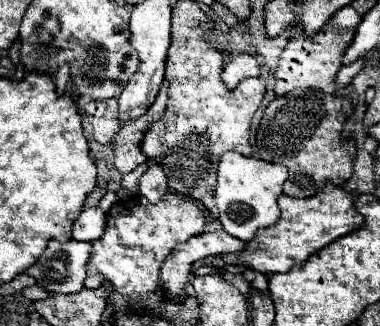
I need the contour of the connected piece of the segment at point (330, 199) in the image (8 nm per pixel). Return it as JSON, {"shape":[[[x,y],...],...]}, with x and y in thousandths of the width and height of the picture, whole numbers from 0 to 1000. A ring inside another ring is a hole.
{"shape":[[[861,561],[850,586],[813,610],[771,610],[755,598],[739,598],[739,666],[724,690],[692,696],[671,715],[661,739],[645,745],[645,764],[629,776],[582,782],[582,794],[603,813],[645,813],[655,825],[671,825],[682,837],[745,837],[766,825],[771,813],[787,813],[808,801],[824,776],[866,752],[871,739],[892,733],[897,721],[913,721],[955,690],[955,666],[934,647],[929,598],[903,586],[897,574],[882,574]]]}

